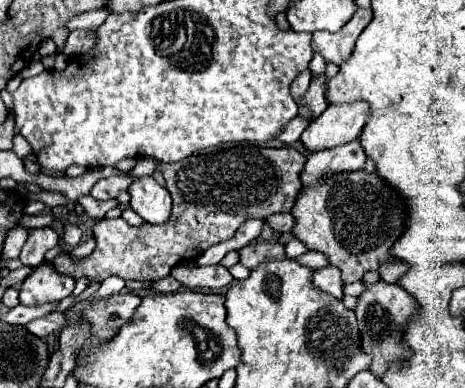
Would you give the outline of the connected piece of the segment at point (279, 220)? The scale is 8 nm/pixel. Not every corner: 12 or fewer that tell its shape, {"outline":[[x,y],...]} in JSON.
{"outline":[[291,212],[271,214],[267,224],[277,232],[291,232],[295,216]]}

